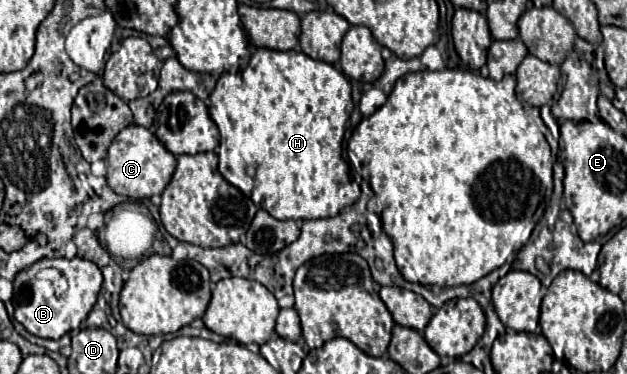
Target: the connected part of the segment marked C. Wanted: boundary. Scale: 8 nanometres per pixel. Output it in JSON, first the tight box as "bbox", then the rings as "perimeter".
{"bbox":[106,125,176,199],"perimeter":[[[128,125],[118,133],[114,143],[110,145],[106,155],[106,167],[108,167],[106,179],[114,193],[132,199],[146,199],[156,193],[160,195],[166,189],[176,169],[176,157],[146,127]]]}

